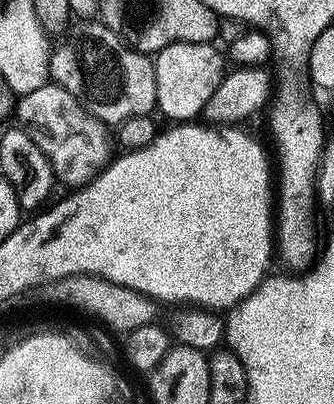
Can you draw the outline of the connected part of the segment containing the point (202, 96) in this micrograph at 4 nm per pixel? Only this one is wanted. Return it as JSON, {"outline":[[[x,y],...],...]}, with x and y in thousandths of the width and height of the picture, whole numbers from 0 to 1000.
{"outline":[[[521,104],[464,131],[467,267],[515,302],[575,302],[608,280],[617,252],[629,252],[641,223],[677,183],[677,139],[647,121],[644,106]]]}

